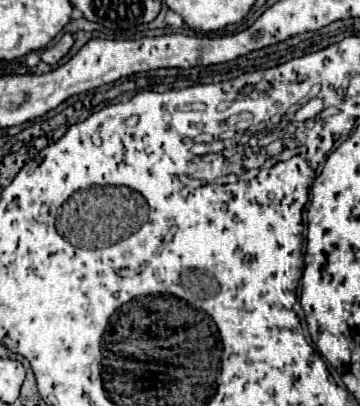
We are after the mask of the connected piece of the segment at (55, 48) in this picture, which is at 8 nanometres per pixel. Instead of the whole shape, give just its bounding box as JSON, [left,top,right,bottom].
[41,32,73,64]

